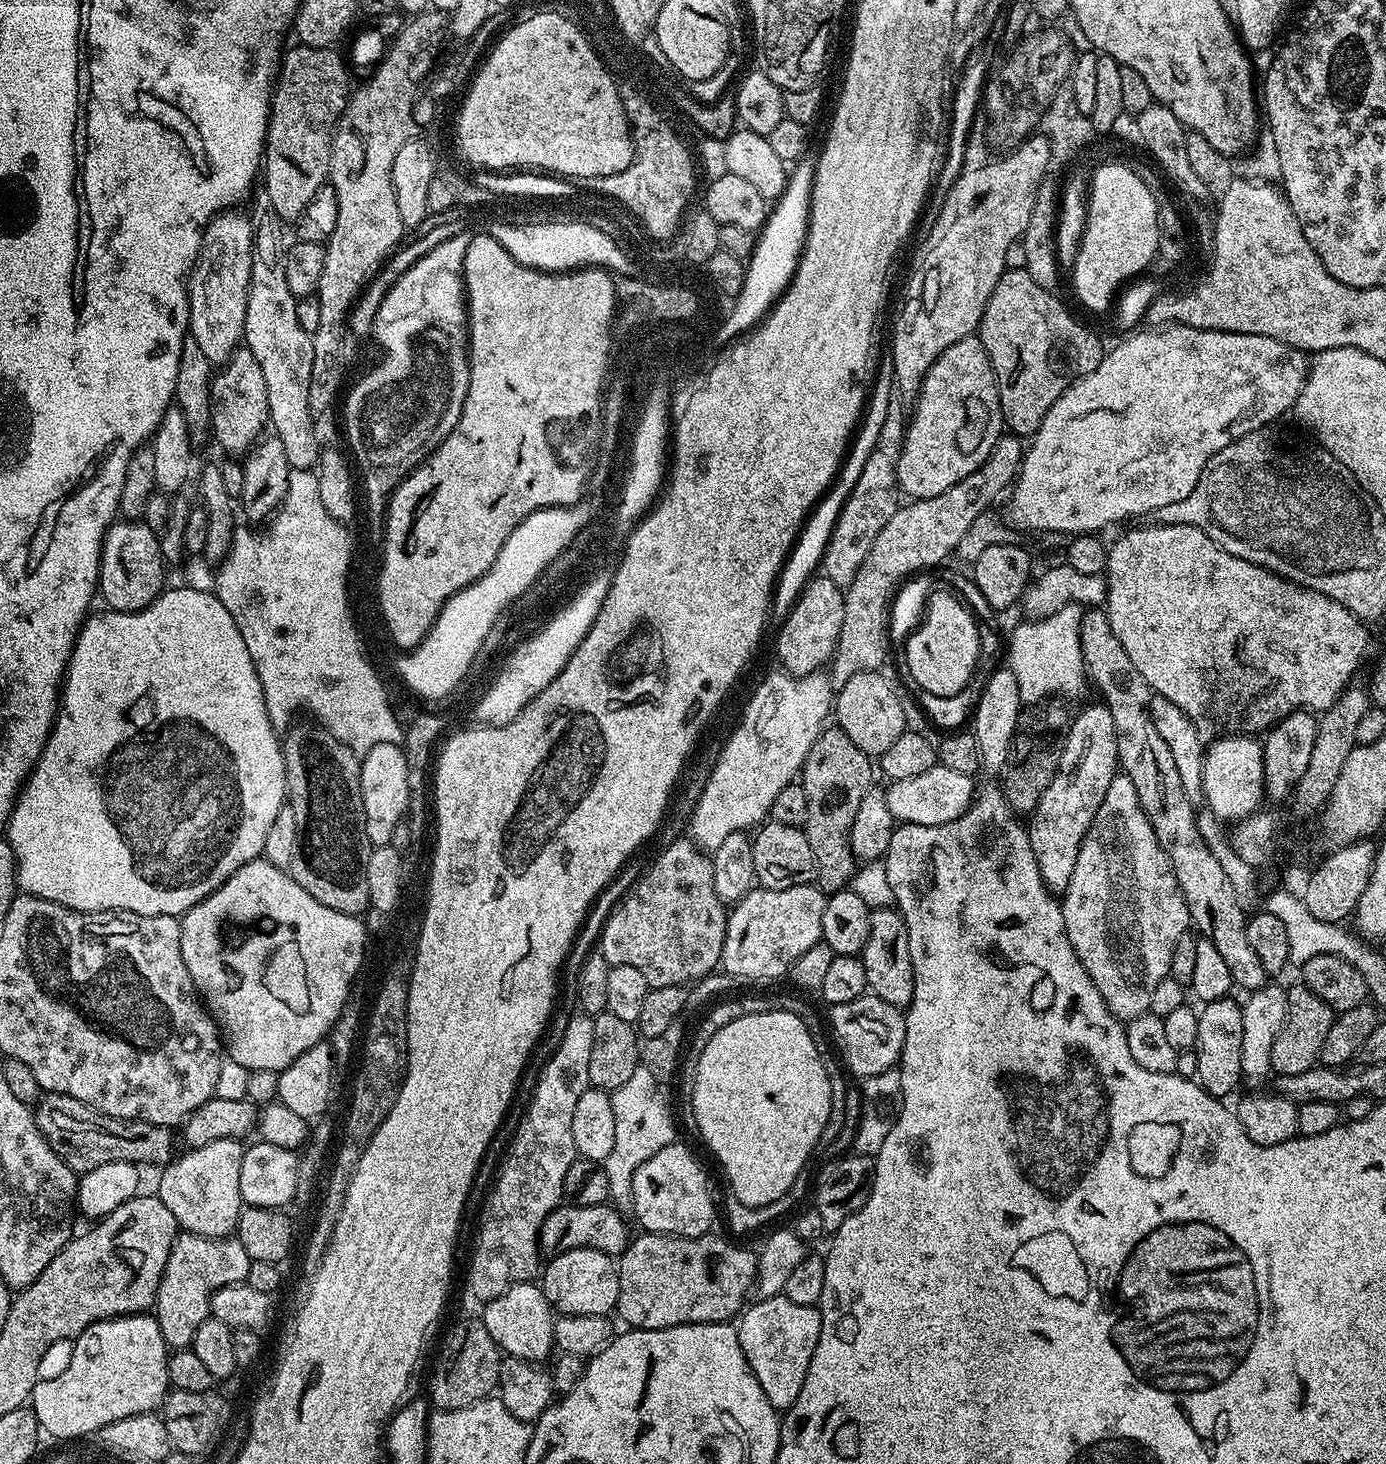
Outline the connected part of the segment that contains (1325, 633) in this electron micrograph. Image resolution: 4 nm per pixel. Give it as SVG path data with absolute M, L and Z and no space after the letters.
M1149 523L1149 528L1132 528L1125 536L1111 541L1108 550L1108 567L1106 579L1108 581L1108 599L1106 611L1110 618L1110 630L1114 630L1114 638L1122 642L1122 650L1134 662L1138 674L1146 678L1155 695L1166 698L1194 722L1194 730L1198 730L1201 740L1211 742L1219 740L1221 736L1233 734L1264 734L1282 718L1292 712L1304 709L1319 714L1326 711L1342 695L1345 688L1353 683L1352 675L1360 668L1364 655L1368 652L1368 632L1365 621L1357 618L1346 606L1337 600L1332 600L1326 594L1311 592L1309 588L1284 579L1267 568L1246 562L1218 546L1198 526L1182 526L1181 524Z

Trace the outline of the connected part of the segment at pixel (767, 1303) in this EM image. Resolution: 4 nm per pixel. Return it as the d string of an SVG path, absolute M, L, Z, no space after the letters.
M782 1294L765 1296L757 1301L757 1304L749 1303L738 1317L738 1323L735 1325L738 1342L742 1346L742 1354L746 1354L746 1362L750 1362L750 1370L754 1378L758 1378L758 1386L762 1386L766 1398L770 1398L770 1406L778 1410L786 1410L798 1398L802 1390L802 1382L806 1382L806 1370L810 1370L810 1358L814 1358L814 1350L818 1346L818 1338L822 1330L820 1309L798 1306L798 1302L790 1302L790 1298Z

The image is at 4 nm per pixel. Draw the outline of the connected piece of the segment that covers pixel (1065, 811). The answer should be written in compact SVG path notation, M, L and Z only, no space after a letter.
M1096 702L1082 709L1077 716L1075 713L1068 726L1068 740L1064 743L1054 782L1046 786L1046 794L1042 794L1035 812L1031 813L1032 824L1028 828L1028 841L1049 892L1062 894L1068 889L1074 862L1078 862L1078 850L1094 822L1094 814L1098 814L1098 806L1102 806L1106 798L1106 790L1110 790L1110 782L1118 775L1119 763L1110 710Z

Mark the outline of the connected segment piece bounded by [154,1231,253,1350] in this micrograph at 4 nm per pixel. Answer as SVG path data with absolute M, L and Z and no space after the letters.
M186 1231L177 1235L172 1243L170 1258L166 1258L166 1270L162 1274L154 1305L156 1321L169 1349L191 1349L198 1326L202 1326L202 1322L212 1315L212 1295L222 1290L222 1286L245 1283L252 1262L250 1254L246 1254L238 1239L199 1236L196 1232Z

